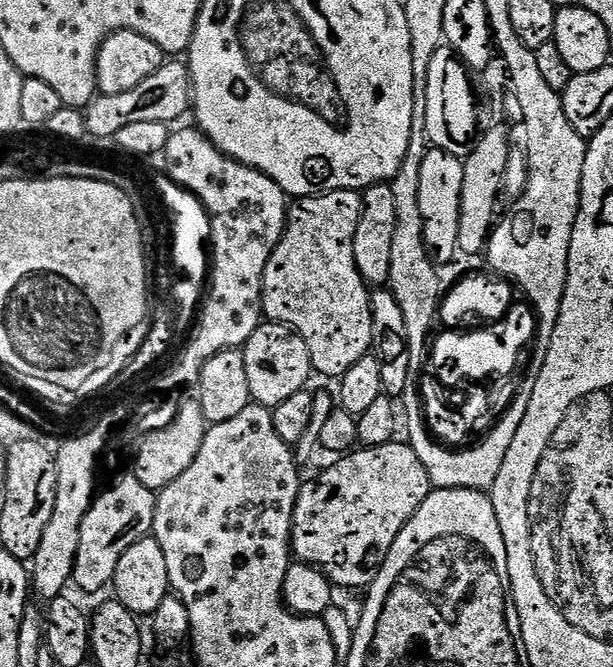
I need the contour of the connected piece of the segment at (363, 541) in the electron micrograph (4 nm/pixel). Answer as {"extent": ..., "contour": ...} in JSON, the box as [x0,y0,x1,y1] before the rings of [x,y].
{"extent":[292,442,434,590],"contour":[[[407,442],[383,444],[377,448],[361,447],[337,460],[340,461],[321,474],[316,485],[305,483],[301,487],[292,519],[292,551],[297,561],[315,564],[337,589],[364,590],[376,581],[376,573],[383,566],[390,546],[394,546],[406,522],[414,518],[418,506],[426,502],[434,485],[428,477],[428,468]]]}

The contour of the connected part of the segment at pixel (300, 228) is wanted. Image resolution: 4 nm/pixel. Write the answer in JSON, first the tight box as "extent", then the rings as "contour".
{"extent":[262,191,372,378],"contour":[[[359,191],[351,192],[326,192],[323,196],[305,196],[297,199],[291,205],[288,214],[288,225],[284,227],[284,237],[278,242],[274,254],[264,271],[264,294],[262,297],[262,312],[269,321],[278,324],[287,324],[293,332],[297,332],[306,342],[306,350],[310,350],[312,367],[317,373],[324,376],[339,378],[346,374],[354,362],[358,362],[363,356],[369,355],[372,343],[372,297],[369,285],[364,283],[362,274],[358,274],[358,266],[354,262],[354,230],[358,230],[358,218],[360,217],[360,202],[362,196]]]}

